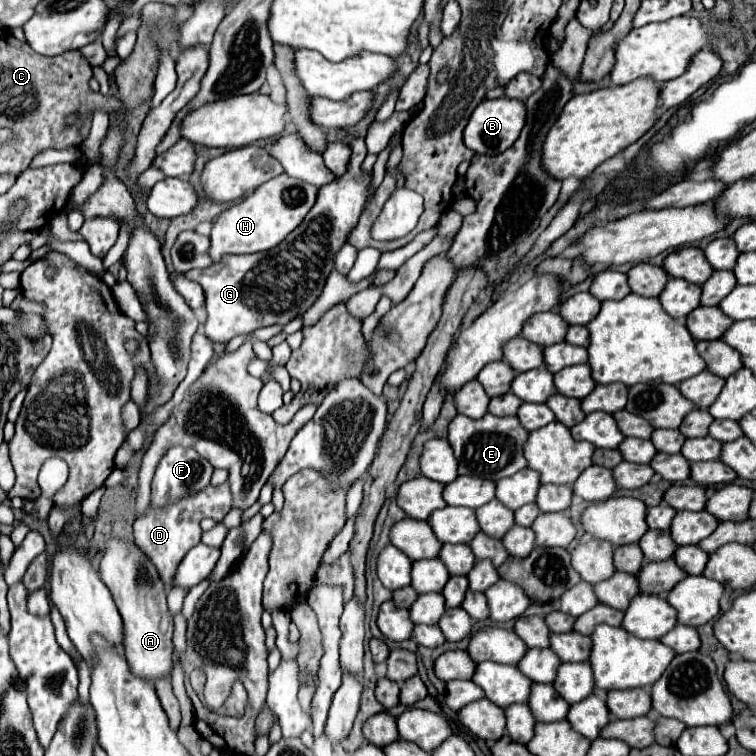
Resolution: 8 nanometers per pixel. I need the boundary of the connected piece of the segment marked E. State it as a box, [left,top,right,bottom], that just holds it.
[448,413,530,481]

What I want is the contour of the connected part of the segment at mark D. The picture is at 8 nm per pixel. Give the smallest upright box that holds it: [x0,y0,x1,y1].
[134,481,234,587]

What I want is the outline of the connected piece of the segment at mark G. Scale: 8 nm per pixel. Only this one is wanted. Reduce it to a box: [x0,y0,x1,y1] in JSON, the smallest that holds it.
[186,137,372,343]

